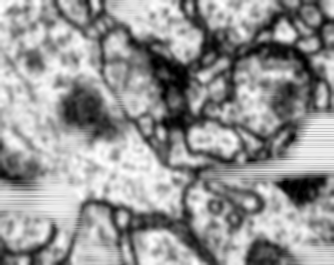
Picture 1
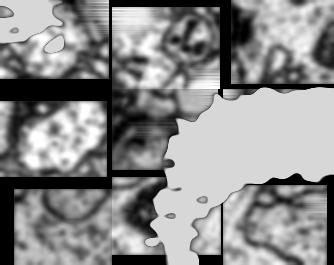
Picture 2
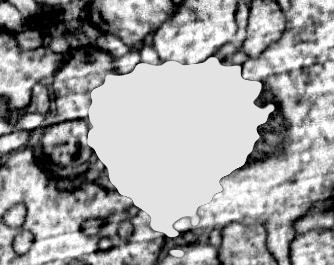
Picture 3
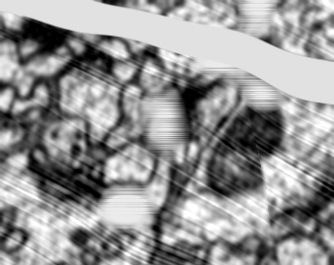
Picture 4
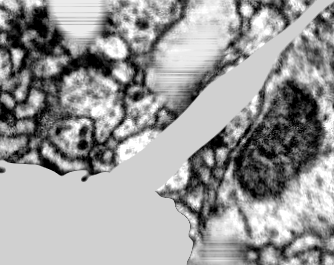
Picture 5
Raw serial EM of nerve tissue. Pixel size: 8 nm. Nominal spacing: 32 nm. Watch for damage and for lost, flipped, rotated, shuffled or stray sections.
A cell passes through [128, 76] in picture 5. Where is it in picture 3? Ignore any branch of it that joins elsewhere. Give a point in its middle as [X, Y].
[128, 64]

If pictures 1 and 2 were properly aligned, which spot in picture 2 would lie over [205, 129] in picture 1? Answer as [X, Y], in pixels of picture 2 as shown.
[187, 96]

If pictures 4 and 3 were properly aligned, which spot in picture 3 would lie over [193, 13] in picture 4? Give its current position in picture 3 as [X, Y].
[180, 33]

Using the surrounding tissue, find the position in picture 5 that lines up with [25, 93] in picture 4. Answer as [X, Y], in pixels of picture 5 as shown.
[22, 100]

